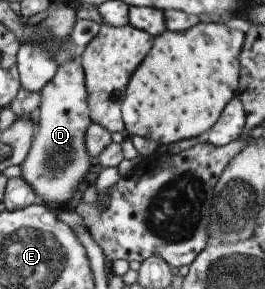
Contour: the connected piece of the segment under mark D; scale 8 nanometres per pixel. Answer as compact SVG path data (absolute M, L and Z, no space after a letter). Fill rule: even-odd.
M78 59L60 65L54 76L39 90L39 117L35 133L24 160L19 164L21 179L30 186L40 202L67 204L77 189L86 185L84 179L94 163L86 152L85 130L91 123L87 94Z

